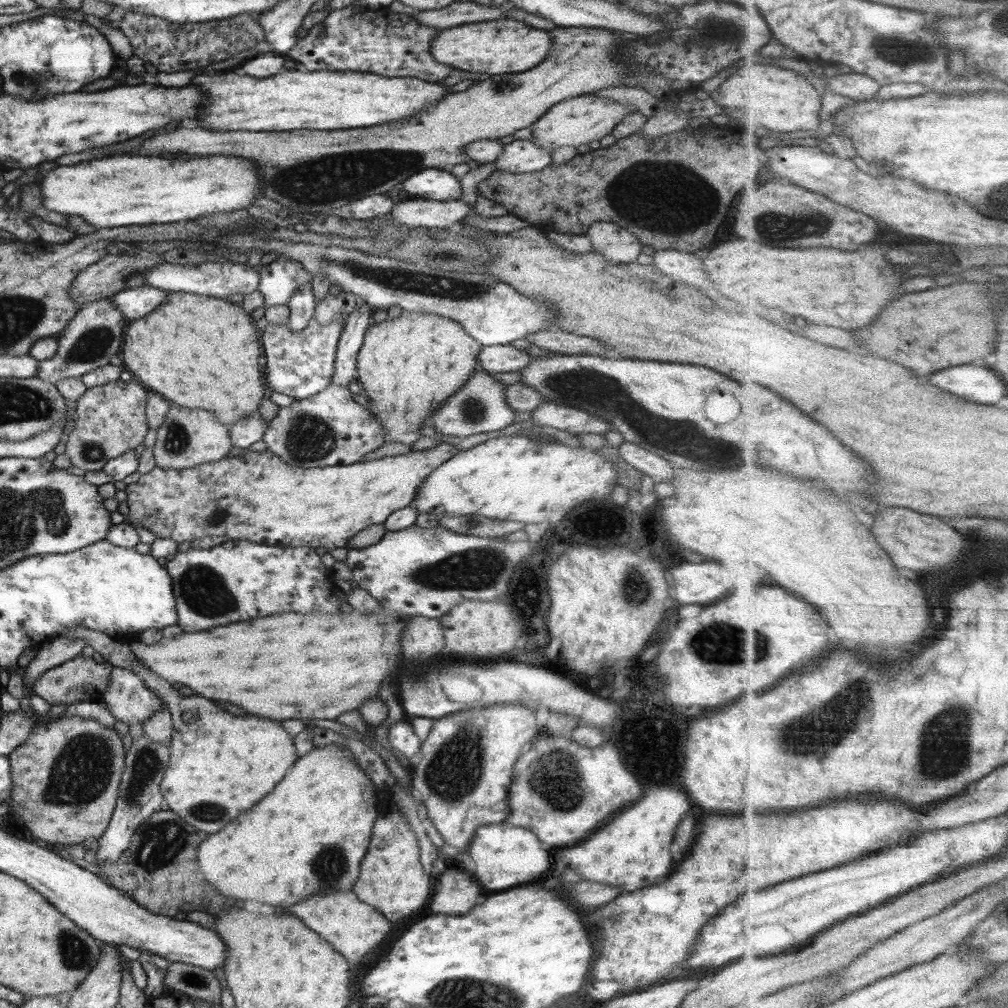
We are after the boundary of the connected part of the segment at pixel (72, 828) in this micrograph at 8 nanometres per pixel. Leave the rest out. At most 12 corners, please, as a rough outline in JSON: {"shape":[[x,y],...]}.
{"shape":[[46,719],[7,756],[10,813],[75,845],[110,824],[120,734]]}

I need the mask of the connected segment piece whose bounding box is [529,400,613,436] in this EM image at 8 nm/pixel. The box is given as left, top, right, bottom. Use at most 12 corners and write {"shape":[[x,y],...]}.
{"shape":[[546,400],[532,410],[534,425],[577,436],[602,435],[610,422],[586,409]]}

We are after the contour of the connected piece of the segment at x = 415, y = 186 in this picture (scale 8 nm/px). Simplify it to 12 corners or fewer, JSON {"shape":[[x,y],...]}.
{"shape":[[422,169],[400,186],[416,198],[461,200],[450,169]]}

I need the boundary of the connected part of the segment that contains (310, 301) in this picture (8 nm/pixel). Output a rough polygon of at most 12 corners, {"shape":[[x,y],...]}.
{"shape":[[311,283],[294,291],[285,304],[287,324],[302,331],[315,316],[316,297]]}

